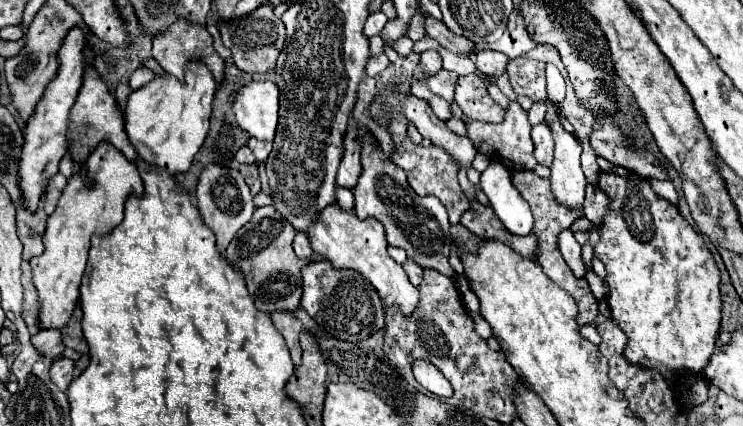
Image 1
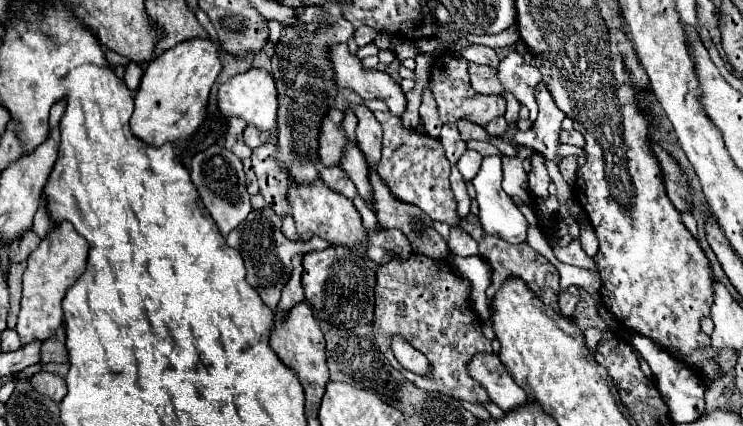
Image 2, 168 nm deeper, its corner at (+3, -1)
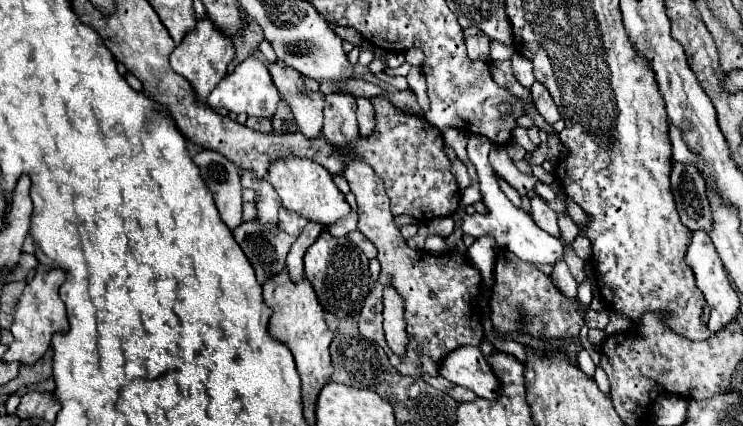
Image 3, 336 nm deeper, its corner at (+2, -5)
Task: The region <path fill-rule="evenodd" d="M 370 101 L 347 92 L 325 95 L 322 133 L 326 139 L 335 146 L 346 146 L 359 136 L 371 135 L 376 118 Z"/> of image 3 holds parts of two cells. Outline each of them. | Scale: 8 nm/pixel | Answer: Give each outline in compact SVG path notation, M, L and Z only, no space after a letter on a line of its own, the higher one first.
M338 92L324 96L322 133L335 146L346 146L357 141L360 133L357 97L354 94Z
M365 97L357 98L357 125L360 136L371 135L376 125L376 118L371 99Z

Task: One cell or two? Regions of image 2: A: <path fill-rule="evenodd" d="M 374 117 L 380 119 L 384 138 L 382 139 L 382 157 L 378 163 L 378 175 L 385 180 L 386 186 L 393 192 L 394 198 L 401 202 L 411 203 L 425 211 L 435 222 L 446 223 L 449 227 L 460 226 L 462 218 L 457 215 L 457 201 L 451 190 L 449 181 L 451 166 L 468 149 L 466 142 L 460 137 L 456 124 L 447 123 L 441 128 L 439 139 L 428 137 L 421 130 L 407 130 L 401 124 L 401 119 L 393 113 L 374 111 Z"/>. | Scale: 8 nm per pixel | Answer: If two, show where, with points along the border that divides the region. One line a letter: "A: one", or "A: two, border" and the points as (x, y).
A: two, border (439, 139), (446, 158), (452, 164)

